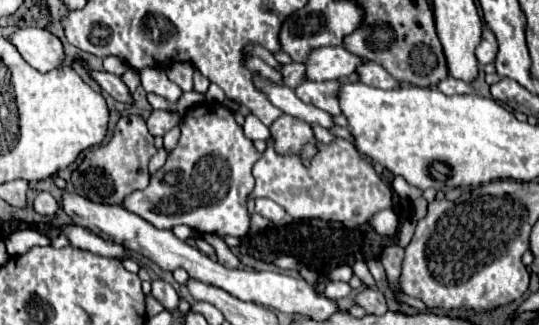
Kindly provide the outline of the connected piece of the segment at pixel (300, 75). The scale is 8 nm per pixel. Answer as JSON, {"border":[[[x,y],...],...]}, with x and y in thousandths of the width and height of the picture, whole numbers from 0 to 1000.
{"border":[[[542,191],[542,197],[527,203],[523,222],[527,222],[527,252],[531,252],[531,265],[538,265],[542,277],[568,246],[568,203],[564,203],[564,197]]]}

